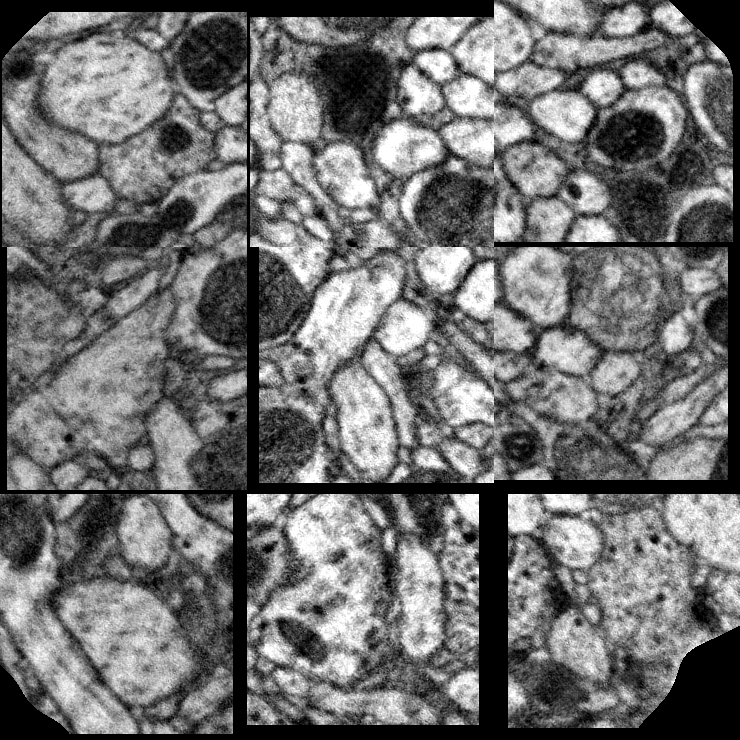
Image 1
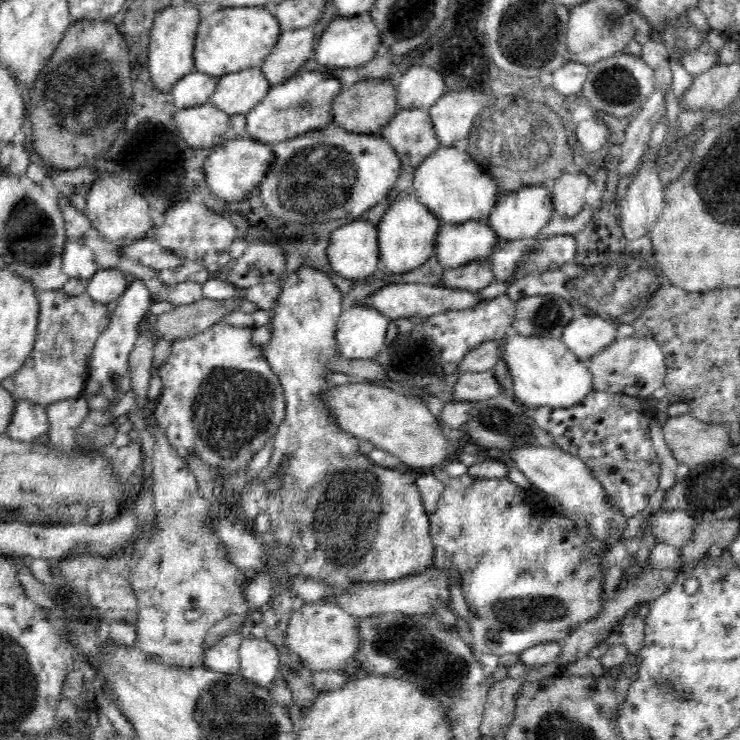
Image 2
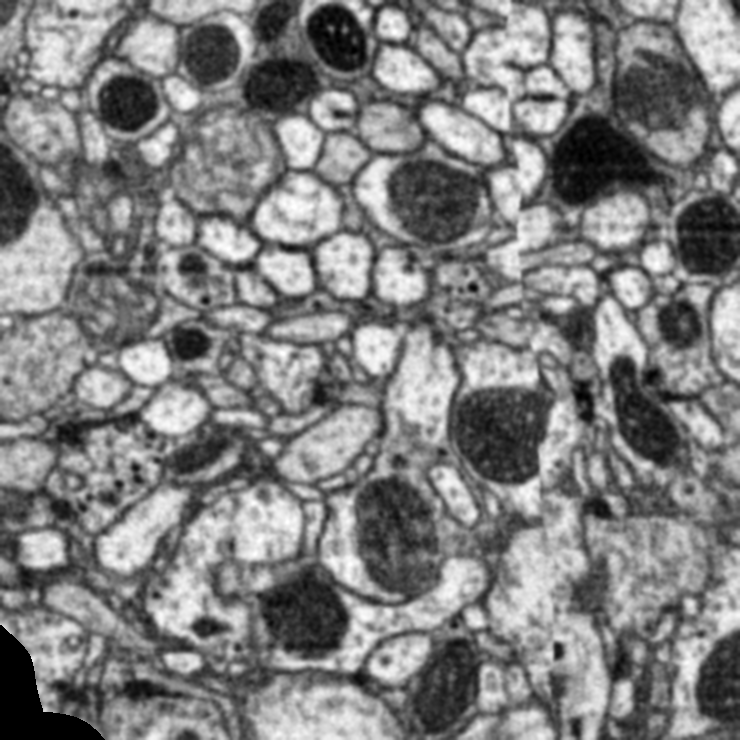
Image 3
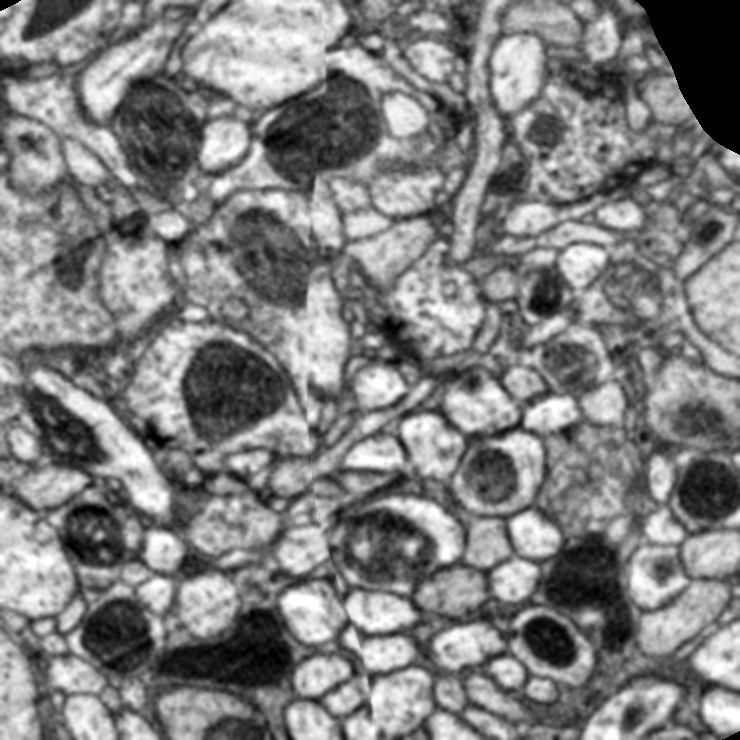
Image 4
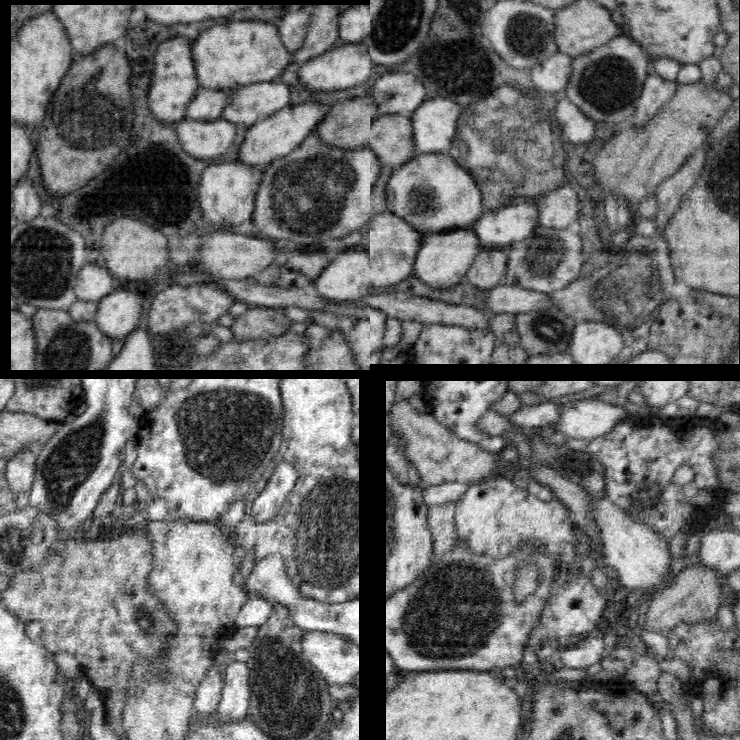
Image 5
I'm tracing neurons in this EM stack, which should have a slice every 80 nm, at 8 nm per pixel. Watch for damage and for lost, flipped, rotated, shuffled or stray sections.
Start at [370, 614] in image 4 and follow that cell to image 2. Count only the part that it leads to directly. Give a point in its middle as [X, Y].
[302, 104]

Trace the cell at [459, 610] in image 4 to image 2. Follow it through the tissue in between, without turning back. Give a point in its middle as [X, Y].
[370, 104]

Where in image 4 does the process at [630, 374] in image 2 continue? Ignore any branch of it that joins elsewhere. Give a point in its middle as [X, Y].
[624, 215]

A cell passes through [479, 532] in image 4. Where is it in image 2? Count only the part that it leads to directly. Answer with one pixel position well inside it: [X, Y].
[410, 132]

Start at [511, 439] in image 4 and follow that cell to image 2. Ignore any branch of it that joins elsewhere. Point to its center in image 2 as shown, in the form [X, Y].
[448, 184]

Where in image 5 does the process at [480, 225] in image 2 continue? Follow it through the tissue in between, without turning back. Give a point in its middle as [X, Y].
[442, 259]

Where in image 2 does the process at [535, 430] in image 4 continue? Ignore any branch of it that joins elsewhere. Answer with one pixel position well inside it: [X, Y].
[519, 215]

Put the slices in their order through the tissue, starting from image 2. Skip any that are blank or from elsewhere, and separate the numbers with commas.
2, 1, 3, 5, 4

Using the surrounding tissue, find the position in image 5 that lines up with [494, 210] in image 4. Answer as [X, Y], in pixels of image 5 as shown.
[563, 452]

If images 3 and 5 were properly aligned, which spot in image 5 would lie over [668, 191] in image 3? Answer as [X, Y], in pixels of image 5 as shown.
[81, 210]

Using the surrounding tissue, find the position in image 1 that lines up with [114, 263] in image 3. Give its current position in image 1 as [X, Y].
[626, 446]

